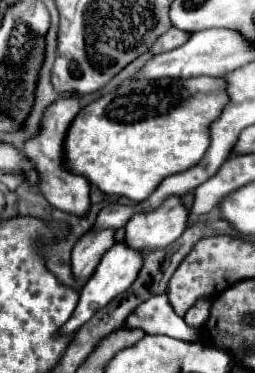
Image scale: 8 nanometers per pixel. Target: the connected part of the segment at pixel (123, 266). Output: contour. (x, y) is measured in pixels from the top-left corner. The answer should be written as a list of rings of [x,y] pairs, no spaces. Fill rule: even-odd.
[[[124,242],[120,244],[114,244],[110,248],[110,252],[104,254],[104,258],[100,260],[96,272],[90,276],[90,280],[84,284],[84,288],[80,290],[80,300],[78,300],[78,306],[74,310],[74,314],[70,316],[70,320],[58,330],[58,334],[62,336],[68,336],[68,334],[74,334],[82,324],[86,324],[102,306],[106,306],[112,298],[116,298],[118,294],[122,294],[124,290],[130,288],[130,284],[136,280],[136,274],[138,270],[142,268],[142,256],[140,252],[136,250],[130,250]]]

